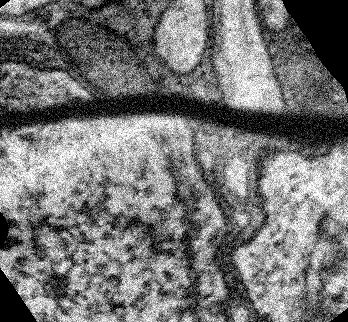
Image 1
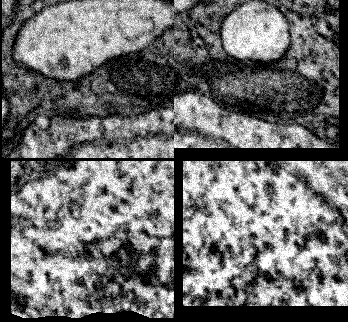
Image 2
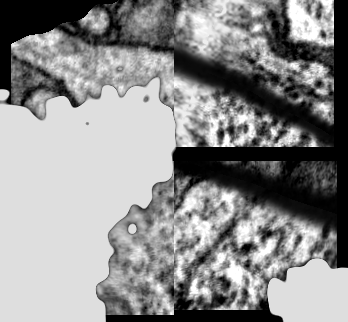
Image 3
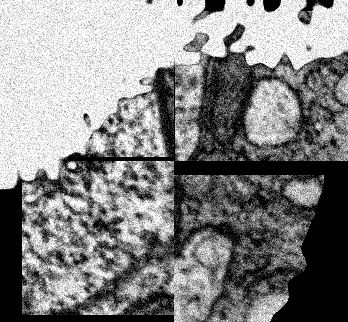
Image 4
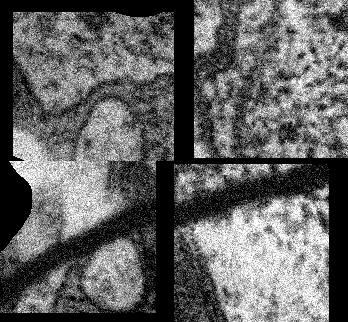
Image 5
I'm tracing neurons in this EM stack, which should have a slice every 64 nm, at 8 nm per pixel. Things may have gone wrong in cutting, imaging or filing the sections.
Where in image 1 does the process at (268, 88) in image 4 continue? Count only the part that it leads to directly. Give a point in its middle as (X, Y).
(180, 38)

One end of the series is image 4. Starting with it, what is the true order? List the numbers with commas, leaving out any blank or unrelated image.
4, 2, 5, 3, 1

